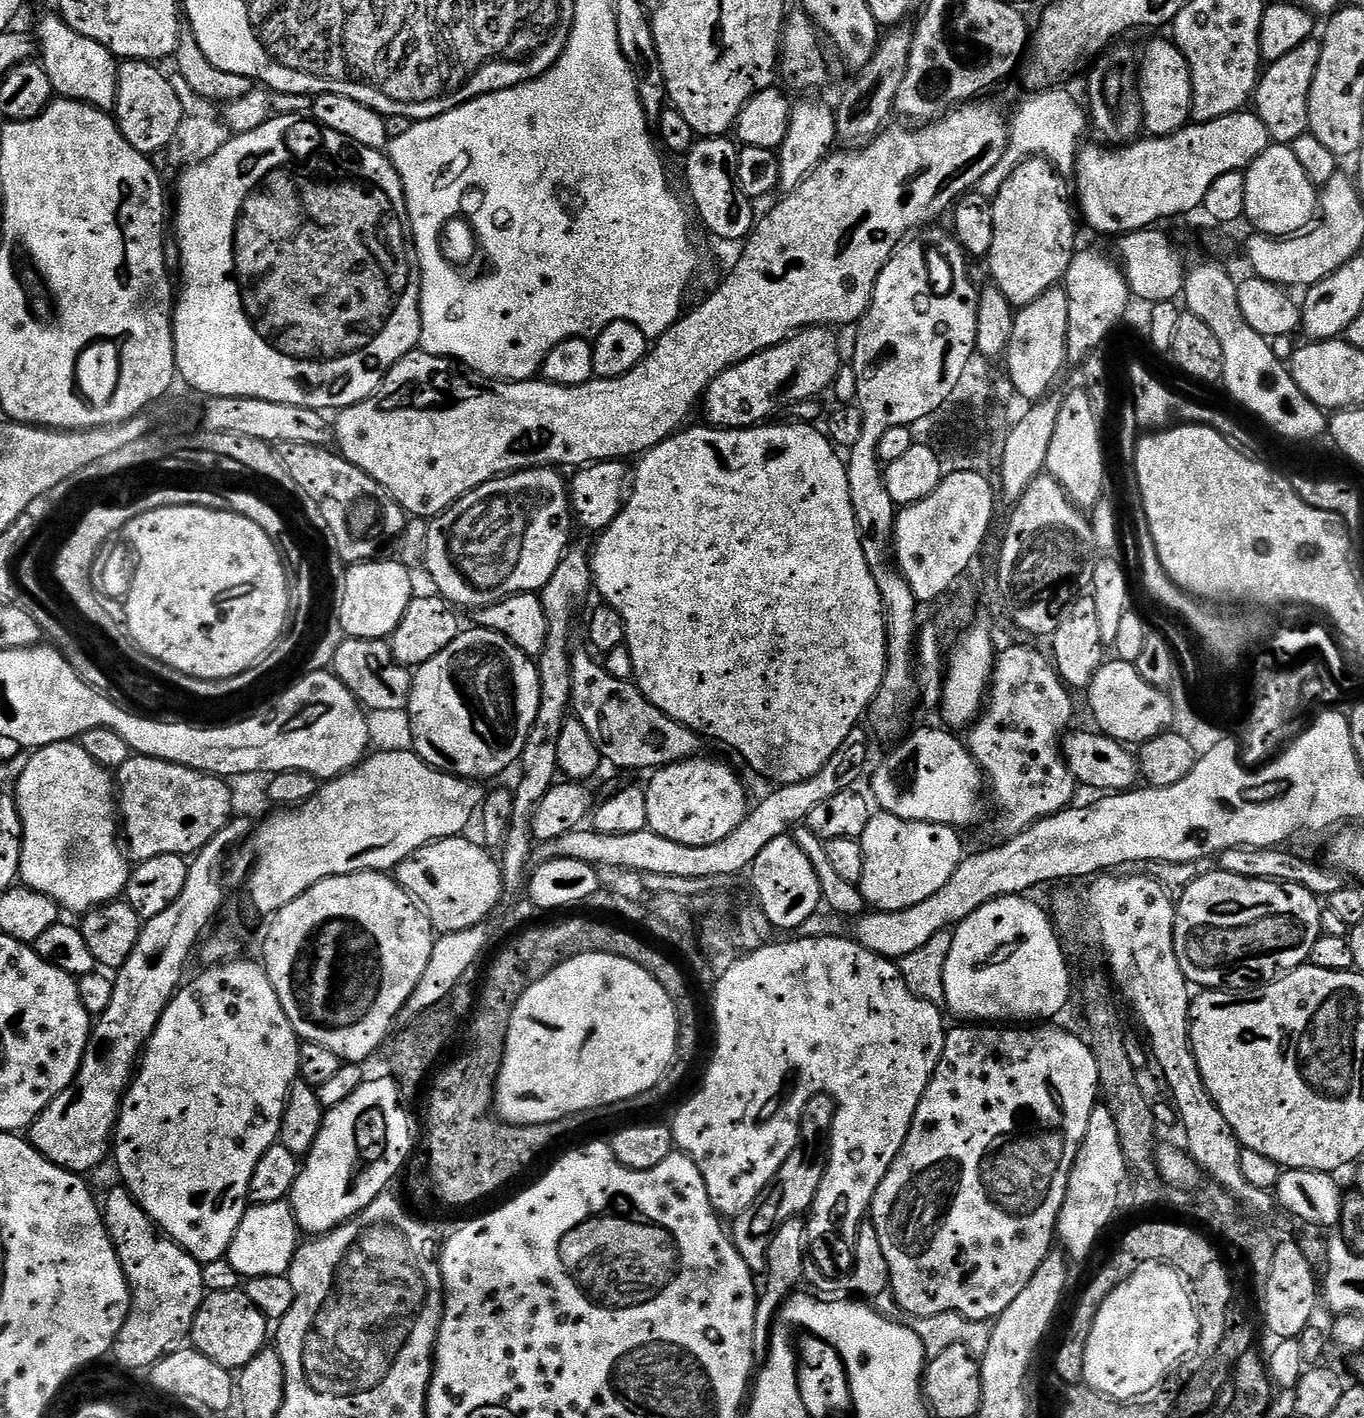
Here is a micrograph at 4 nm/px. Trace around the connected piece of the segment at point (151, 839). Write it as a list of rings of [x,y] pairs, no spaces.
[[[139,754],[133,755],[132,759],[126,761],[123,768],[119,769],[118,776],[119,779],[120,776],[124,779],[124,788],[122,784],[122,832],[126,837],[127,851],[131,853],[135,859],[137,856],[137,861],[143,862],[150,858],[158,858],[162,854],[174,854],[175,856],[182,856],[185,858],[195,857],[196,853],[201,852],[201,850],[228,825],[229,820],[233,819],[233,790],[227,779],[212,776],[208,772],[200,772],[197,768],[187,768],[181,764],[166,762],[165,760],[154,758],[153,756],[142,756]]]

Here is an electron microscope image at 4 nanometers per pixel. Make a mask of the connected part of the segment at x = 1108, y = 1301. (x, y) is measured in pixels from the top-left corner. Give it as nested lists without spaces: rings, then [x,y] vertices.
[[[1158,1262],[1139,1264],[1096,1309],[1082,1361],[1083,1383],[1110,1400],[1138,1400],[1165,1383],[1179,1360],[1195,1353],[1197,1338],[1198,1318],[1180,1275]]]

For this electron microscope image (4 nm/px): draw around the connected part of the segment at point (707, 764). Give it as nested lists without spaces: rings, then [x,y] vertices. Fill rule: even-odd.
[[[704,759],[680,760],[676,764],[667,764],[665,768],[657,768],[651,773],[652,781],[644,788],[647,831],[662,838],[670,838],[670,842],[682,842],[682,846],[710,846],[710,842],[722,842],[726,834],[738,830],[738,826],[748,817],[750,811],[748,792],[730,765],[723,764],[720,760]]]

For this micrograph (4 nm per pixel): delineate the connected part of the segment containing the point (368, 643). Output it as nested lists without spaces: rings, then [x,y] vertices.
[[[345,638],[338,646],[330,665],[331,671],[350,689],[365,709],[373,708],[376,714],[399,714],[408,707],[412,693],[413,673],[396,660],[392,645],[388,640],[354,640]]]

